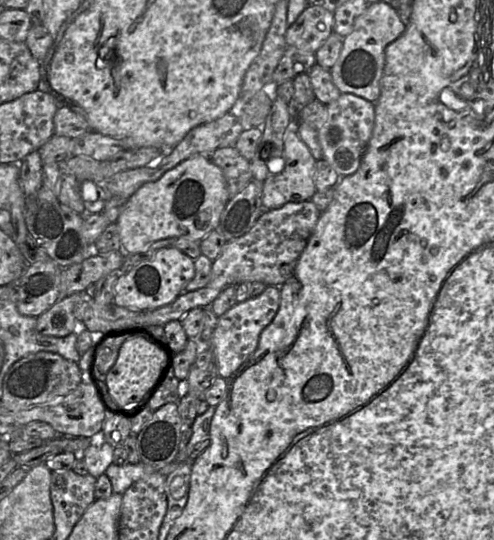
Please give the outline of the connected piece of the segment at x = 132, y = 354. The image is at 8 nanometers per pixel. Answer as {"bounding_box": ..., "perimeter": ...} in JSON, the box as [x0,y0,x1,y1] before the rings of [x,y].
{"bounding_box":[106,336,168,408],"perimeter":[[[135,336],[123,343],[117,362],[106,376],[110,396],[123,408],[135,408],[143,395],[156,383],[168,364],[167,353],[157,344]]]}

